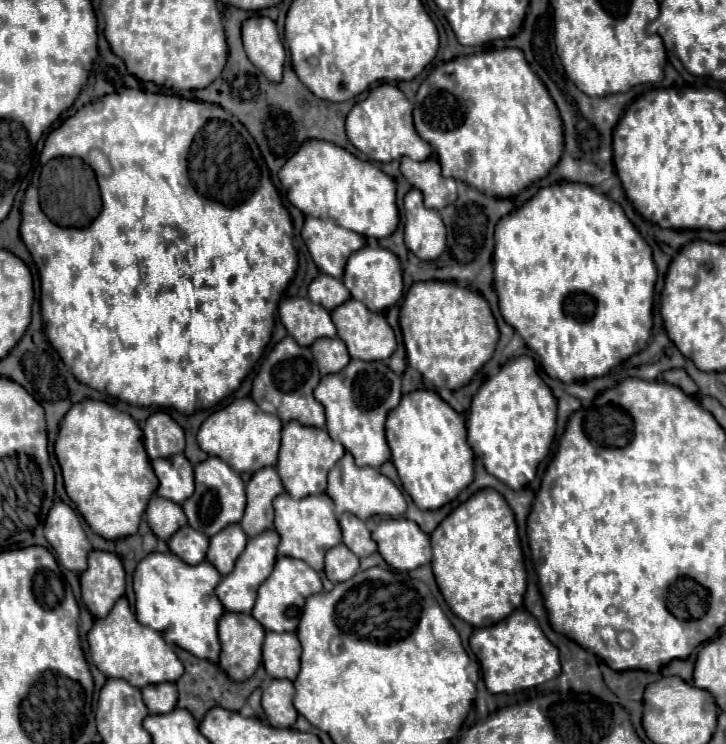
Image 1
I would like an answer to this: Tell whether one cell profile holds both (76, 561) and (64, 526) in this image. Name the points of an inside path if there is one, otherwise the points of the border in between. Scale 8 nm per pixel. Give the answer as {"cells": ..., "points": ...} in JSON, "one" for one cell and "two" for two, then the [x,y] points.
{"cells":"one","points":[[71,544]]}

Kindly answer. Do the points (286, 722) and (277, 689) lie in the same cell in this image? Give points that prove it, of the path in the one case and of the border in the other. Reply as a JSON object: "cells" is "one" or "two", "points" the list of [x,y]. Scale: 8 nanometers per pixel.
{"cells":"one","points":[[276,714],[281,708]]}

